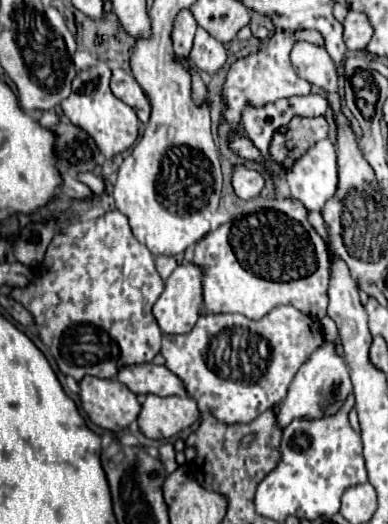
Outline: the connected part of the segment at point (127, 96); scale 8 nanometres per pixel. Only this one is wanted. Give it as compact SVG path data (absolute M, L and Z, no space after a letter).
M119 68L111 70L111 92L115 98L129 104L143 124L149 122L149 112L151 112L149 100L131 74L127 74L125 70L119 70Z

